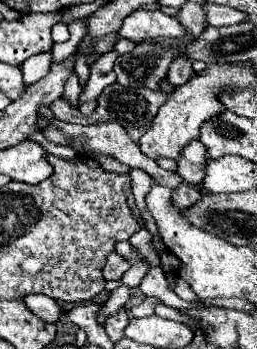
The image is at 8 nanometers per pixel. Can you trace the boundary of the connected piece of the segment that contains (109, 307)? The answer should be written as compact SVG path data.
M122 285L122 287L114 289L114 291L110 293L110 299L108 299L108 301L100 307L100 311L96 313L96 321L98 321L100 325L104 325L110 315L118 313L118 311L128 303L128 299L130 299L130 287Z

